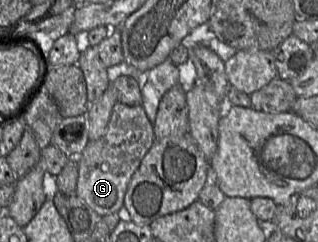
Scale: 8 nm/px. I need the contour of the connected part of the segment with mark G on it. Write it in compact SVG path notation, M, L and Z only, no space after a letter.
M117 102L104 135L97 140L89 140L76 157L78 180L75 194L101 216L118 213L124 206L124 197L133 174L155 141L154 125L143 106Z

